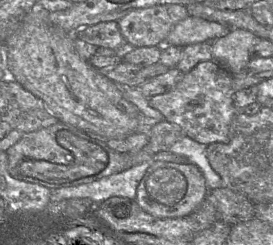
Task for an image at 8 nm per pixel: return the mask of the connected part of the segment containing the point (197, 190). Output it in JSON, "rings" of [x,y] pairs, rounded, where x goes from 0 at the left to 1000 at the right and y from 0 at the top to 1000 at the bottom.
{"rings":[[[553,653],[505,755],[495,816],[520,857],[564,886],[663,890],[711,865],[758,792],[751,727],[718,673]]]}

